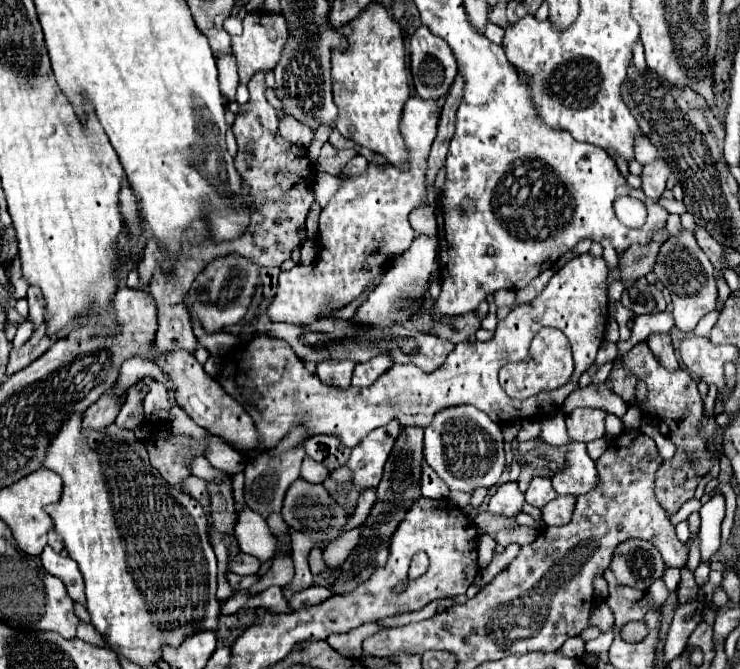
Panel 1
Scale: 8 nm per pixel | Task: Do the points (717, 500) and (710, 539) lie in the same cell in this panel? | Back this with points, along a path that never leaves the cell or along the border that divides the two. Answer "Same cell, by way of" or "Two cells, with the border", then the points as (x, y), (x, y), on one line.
Same cell, by way of (711, 520)

